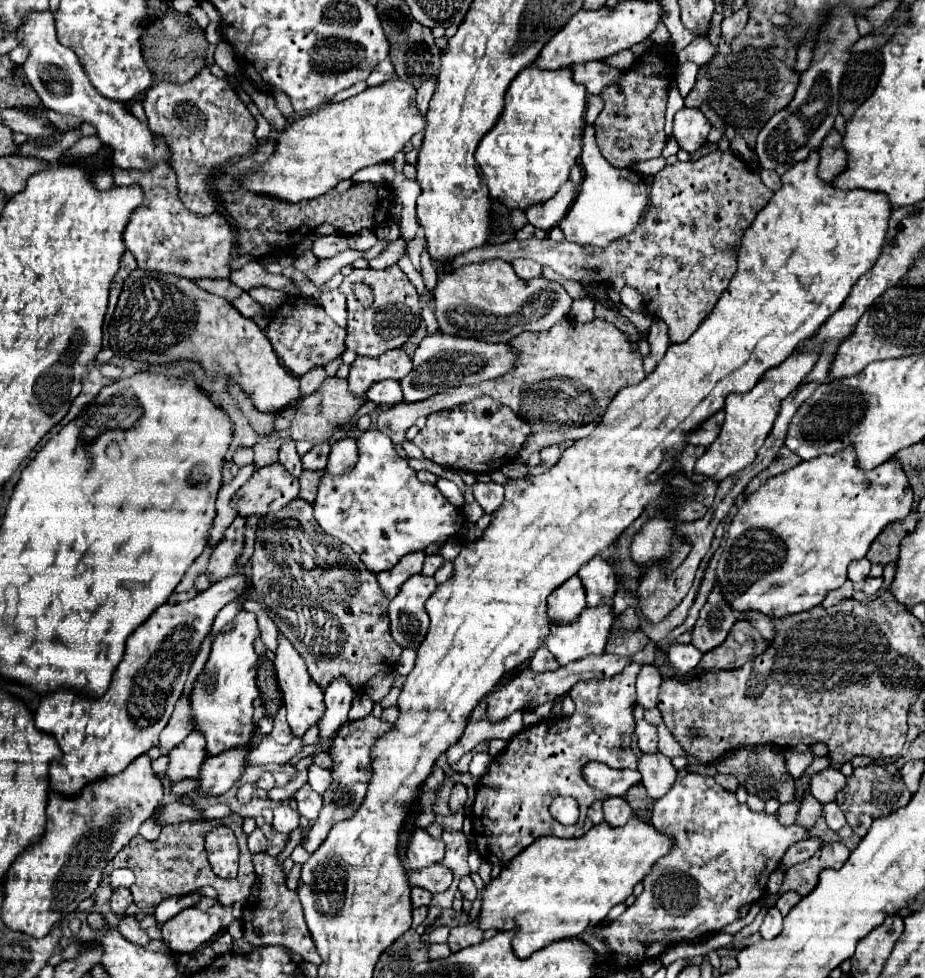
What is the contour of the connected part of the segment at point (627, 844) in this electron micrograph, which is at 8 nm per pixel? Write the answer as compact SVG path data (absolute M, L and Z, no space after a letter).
M630 816L624 826L616 828L610 828L608 822L594 824L580 838L542 836L484 888L478 926L482 930L518 928L512 940L514 954L528 958L554 940L596 928L612 906L622 904L632 894L634 886L650 874L656 860L666 856L670 848L674 848L674 838L638 816Z

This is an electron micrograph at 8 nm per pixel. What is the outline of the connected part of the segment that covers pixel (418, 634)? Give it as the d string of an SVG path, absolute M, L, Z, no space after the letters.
M414 574L402 584L400 592L390 600L390 632L402 648L418 648L422 644L430 626L424 604L436 592L436 588L438 584L432 576Z

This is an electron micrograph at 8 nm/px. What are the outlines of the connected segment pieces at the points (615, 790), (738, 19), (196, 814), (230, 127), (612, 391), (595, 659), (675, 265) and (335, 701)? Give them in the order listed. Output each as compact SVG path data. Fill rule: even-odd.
M588 762L582 768L582 778L588 786L602 790L610 796L624 796L628 788L640 782L638 770L614 770L600 762Z
M746 6L736 10L734 14L726 16L724 22L722 22L722 38L724 38L724 42L730 44L736 38L736 34L742 32L742 28L746 26L746 20L748 20L748 8Z
M174 800L170 804L164 804L162 816L160 816L160 824L172 824L172 822L184 822L184 820L200 820L202 818L202 810L192 808L188 804L182 804L180 800Z
M202 68L198 76L188 80L186 84L154 84L146 96L144 96L144 112L150 124L150 130L158 132L160 136L166 138L170 152L172 152L172 168L178 176L178 190L180 190L180 200L184 206L196 214L214 214L218 208L218 200L210 192L210 180L216 168L242 158L244 154L252 154L258 148L258 140L254 136L256 132L256 118L250 114L250 110L242 104L240 96L230 88L226 78L212 76L208 68Z
M566 318L548 332L522 332L510 344L522 352L522 360L518 360L518 368L514 368L514 372L478 386L456 386L414 404L400 402L390 406L378 414L378 430L390 436L394 444L402 446L402 442L406 442L406 430L416 424L420 416L450 410L482 396L490 396L498 404L512 408L528 422L532 432L580 428L598 416L602 418L620 388L638 384L646 376L642 354L634 348L630 336L618 330L612 322L598 318L586 324Z
M602 654L602 656L590 656L586 660L568 664L566 668L558 668L554 672L532 672L530 668L526 670L518 670L518 672L510 672L508 676L502 676L500 682L494 686L494 690L490 694L486 694L486 716L490 722L498 722L504 720L506 716L510 716L516 710L524 710L524 712L534 712L534 708L542 706L544 702L554 700L560 694L566 694L576 682L580 680L592 680L592 678L610 678L614 674L618 674L626 664L630 662L630 658L622 658L622 656L614 656L614 654Z
M716 150L696 162L666 164L652 180L650 208L646 208L646 216L642 216L638 228L606 248L566 240L554 242L550 238L510 240L474 248L454 258L452 268L492 258L506 262L530 258L582 286L614 282L622 276L626 286L642 294L644 310L652 318L668 324L670 340L684 342L714 310L720 294L736 272L736 254L744 232L772 196L774 192L764 186L760 174L750 170L742 158Z
M340 676L328 684L328 688L324 690L326 716L322 716L322 720L318 722L322 740L332 738L334 732L348 720L348 712L350 712L350 706L354 702L356 694L358 692L354 692L352 684L344 676Z

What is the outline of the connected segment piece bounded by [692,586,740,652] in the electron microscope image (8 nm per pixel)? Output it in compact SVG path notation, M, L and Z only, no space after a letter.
M714 586L700 610L696 626L692 628L692 644L700 652L708 652L720 646L738 618L740 614L724 600L722 590Z

